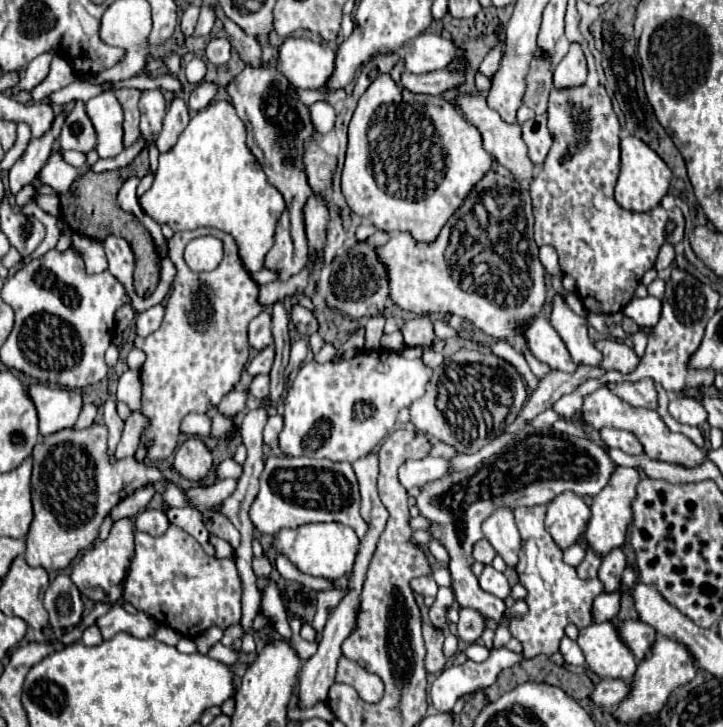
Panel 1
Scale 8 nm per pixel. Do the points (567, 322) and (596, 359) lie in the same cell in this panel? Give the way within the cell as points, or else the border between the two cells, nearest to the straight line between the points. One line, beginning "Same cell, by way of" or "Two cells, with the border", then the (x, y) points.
Same cell, by way of (578, 350)

